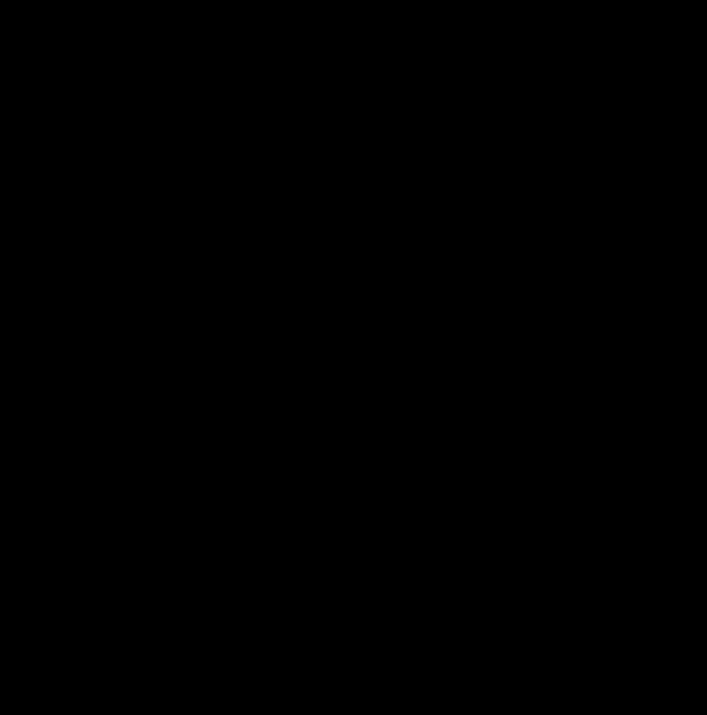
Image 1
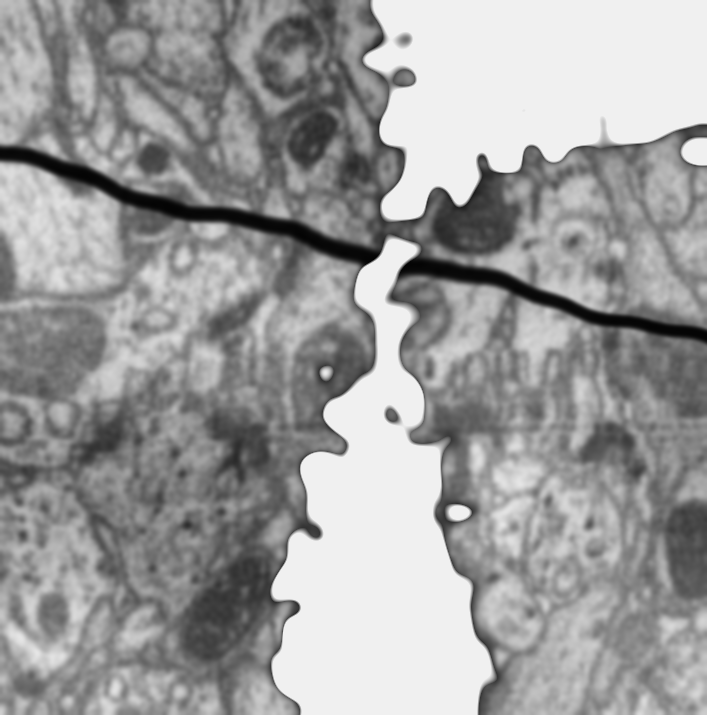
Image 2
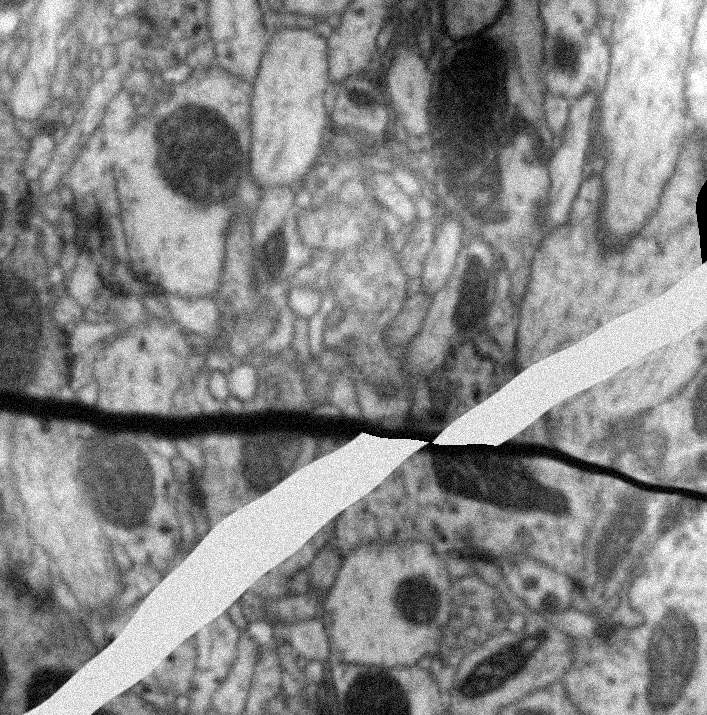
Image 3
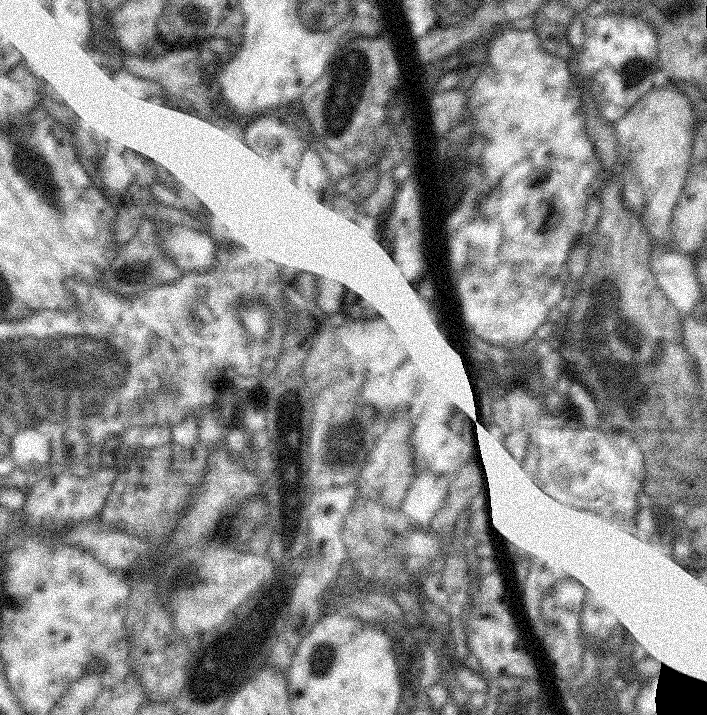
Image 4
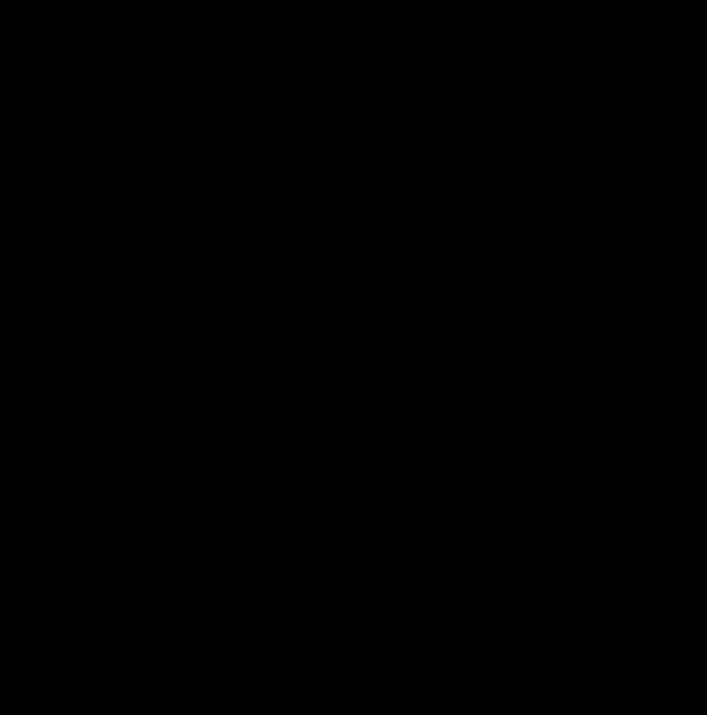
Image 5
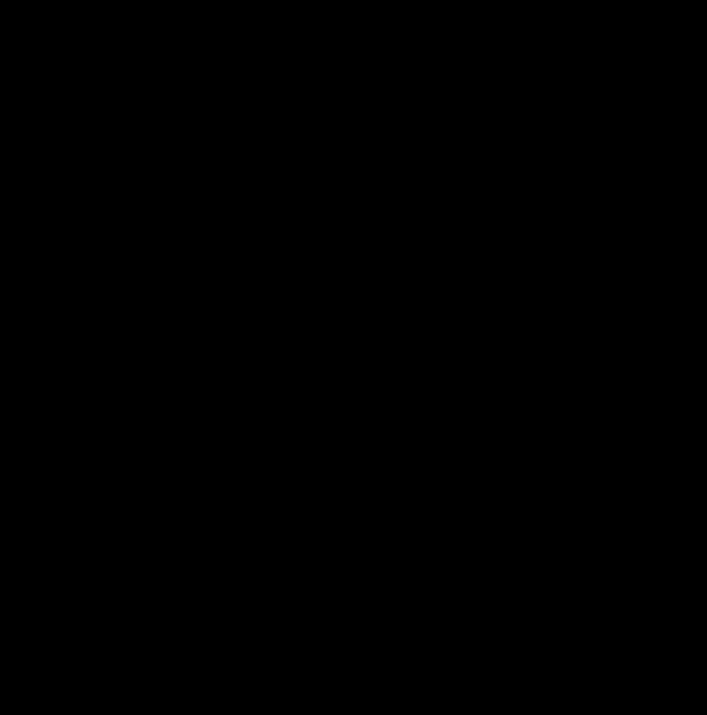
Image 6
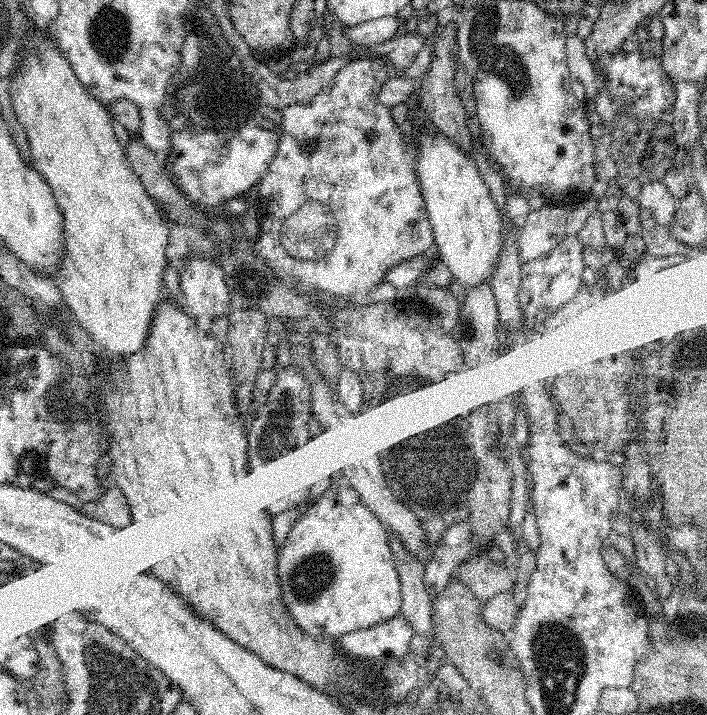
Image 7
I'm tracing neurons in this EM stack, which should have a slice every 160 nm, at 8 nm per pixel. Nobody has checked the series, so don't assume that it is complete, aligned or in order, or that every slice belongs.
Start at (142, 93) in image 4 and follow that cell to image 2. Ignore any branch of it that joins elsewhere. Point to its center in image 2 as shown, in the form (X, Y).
(104, 129)

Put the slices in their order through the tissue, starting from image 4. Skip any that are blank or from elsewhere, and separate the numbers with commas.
4, 2, 3, 7

